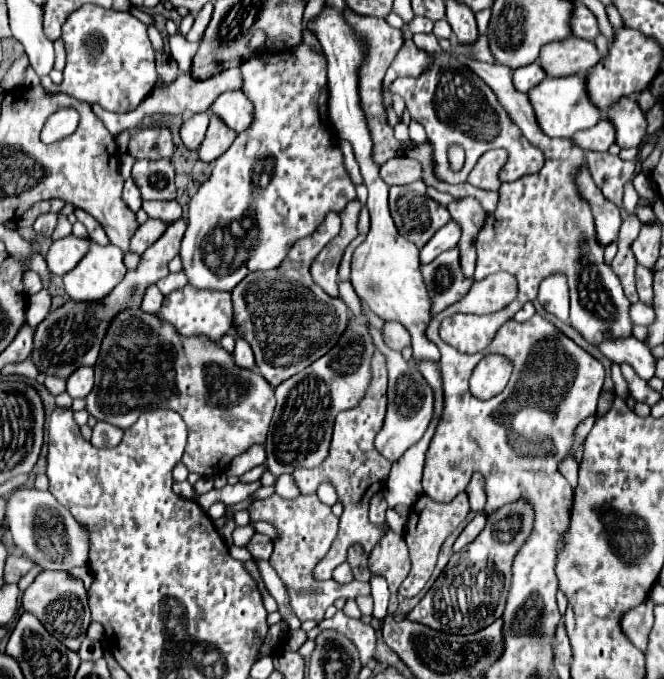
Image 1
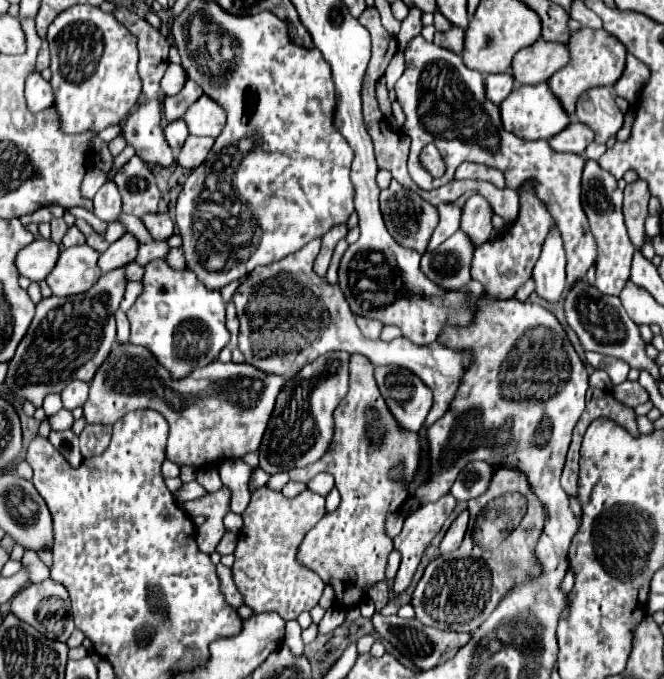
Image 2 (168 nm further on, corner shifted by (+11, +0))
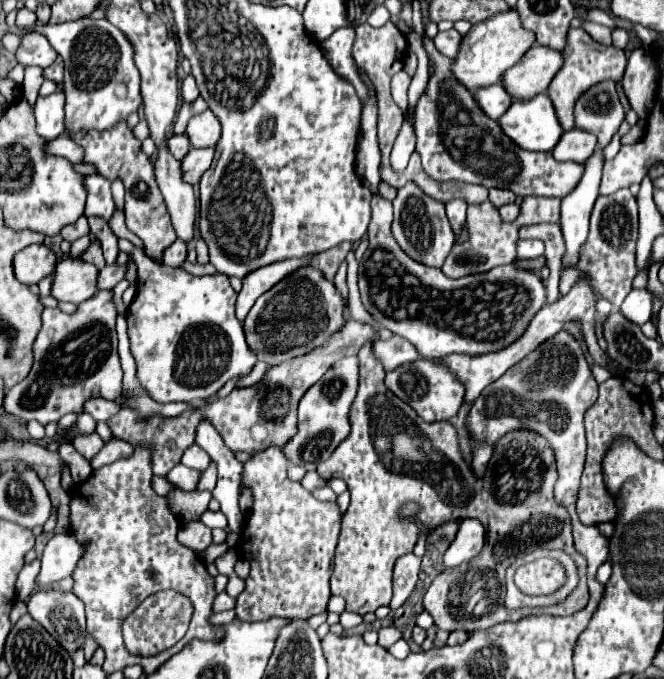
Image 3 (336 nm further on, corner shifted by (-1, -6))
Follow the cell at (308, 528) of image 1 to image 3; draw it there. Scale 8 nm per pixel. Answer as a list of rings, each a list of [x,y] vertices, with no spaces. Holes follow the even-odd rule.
[[[272,446],[264,452],[254,454],[244,464],[244,486],[254,490],[254,508],[244,520],[242,536],[240,536],[240,552],[242,558],[250,562],[250,576],[246,578],[244,592],[236,598],[236,616],[242,622],[258,622],[268,620],[272,616],[284,618],[310,618],[314,614],[326,612],[326,604],[331,596],[330,577],[333,571],[334,548],[340,532],[340,510],[336,502],[320,502],[312,498],[308,490],[300,486],[300,482],[290,482],[286,478],[288,460],[280,448]]]

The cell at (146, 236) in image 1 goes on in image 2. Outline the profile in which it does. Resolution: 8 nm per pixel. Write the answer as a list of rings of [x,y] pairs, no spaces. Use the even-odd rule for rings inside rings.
[[[124,234],[120,240],[110,244],[106,252],[100,254],[98,266],[102,272],[110,272],[130,264],[138,254],[138,240],[132,234]]]

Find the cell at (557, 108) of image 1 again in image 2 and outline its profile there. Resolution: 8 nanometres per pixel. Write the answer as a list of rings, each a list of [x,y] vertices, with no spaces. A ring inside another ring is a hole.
[[[548,84],[538,86],[516,86],[510,96],[500,104],[500,118],[504,124],[504,130],[516,134],[522,140],[550,140],[560,130],[568,126],[568,116],[564,114],[564,108],[548,88]]]

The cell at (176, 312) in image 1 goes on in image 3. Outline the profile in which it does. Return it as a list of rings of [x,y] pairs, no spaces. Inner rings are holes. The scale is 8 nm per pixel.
[[[118,240],[120,250],[124,250],[138,268],[136,298],[126,312],[130,348],[138,368],[138,380],[144,390],[156,402],[198,402],[214,396],[230,378],[248,374],[256,362],[256,354],[248,348],[244,340],[244,330],[234,314],[236,292],[230,286],[228,276],[194,276],[180,268],[170,268],[164,264],[154,264],[146,252],[134,246],[130,240]]]

